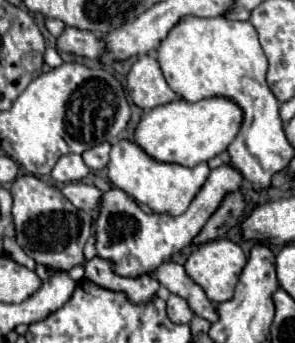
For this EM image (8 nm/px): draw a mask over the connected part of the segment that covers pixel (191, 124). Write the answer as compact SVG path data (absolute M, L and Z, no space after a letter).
M225 96L203 98L199 102L185 102L183 98L147 110L135 130L135 142L159 162L175 162L181 166L197 166L213 156L219 156L237 136L243 122L243 110Z

